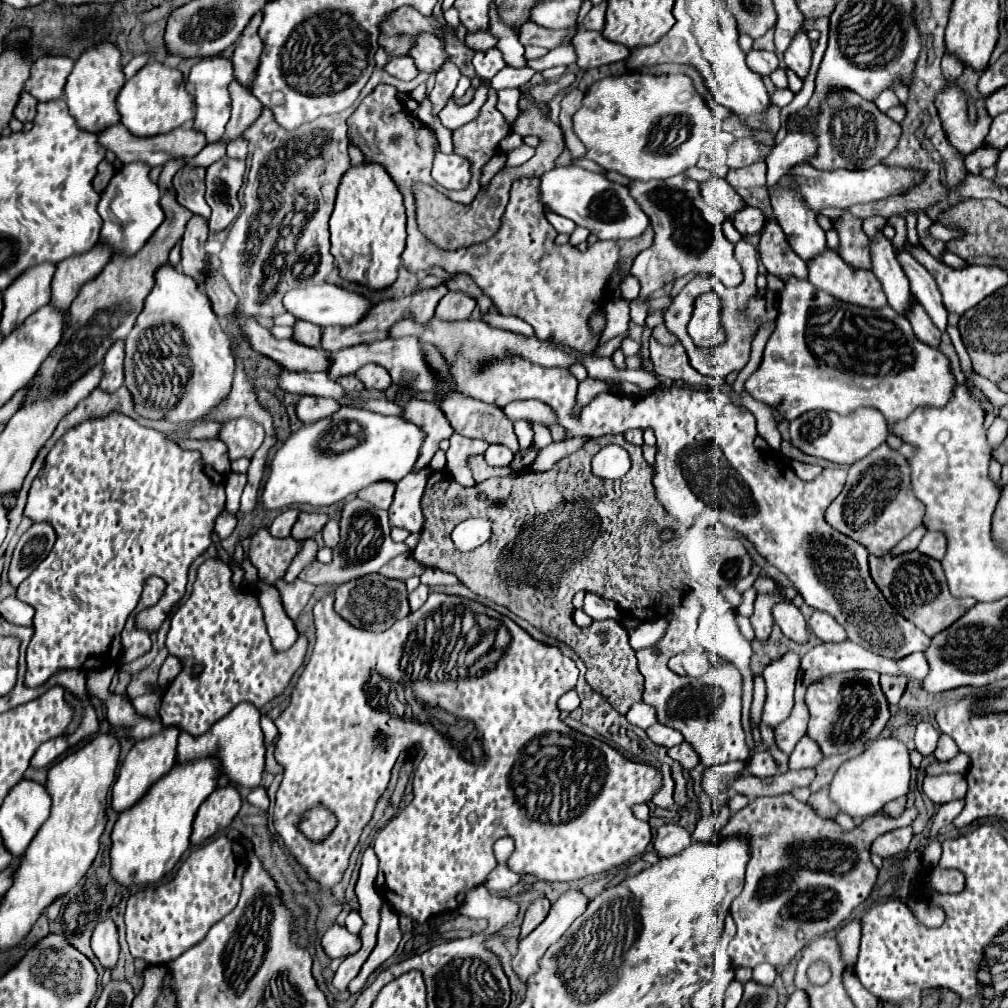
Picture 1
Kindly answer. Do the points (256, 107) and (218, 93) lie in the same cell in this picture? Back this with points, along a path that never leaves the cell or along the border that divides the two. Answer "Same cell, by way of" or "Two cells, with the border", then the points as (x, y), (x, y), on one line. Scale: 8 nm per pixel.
Two cells, with the border (219, 141), (220, 138), (223, 136), (226, 126), (228, 125), (228, 122), (231, 118), (232, 99), (229, 91), (229, 85), (233, 83), (235, 79)

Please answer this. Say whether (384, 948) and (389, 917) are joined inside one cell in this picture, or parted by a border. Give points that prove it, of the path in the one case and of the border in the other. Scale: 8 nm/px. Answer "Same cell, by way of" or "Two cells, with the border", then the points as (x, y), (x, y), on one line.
Same cell, by way of (383, 932)

